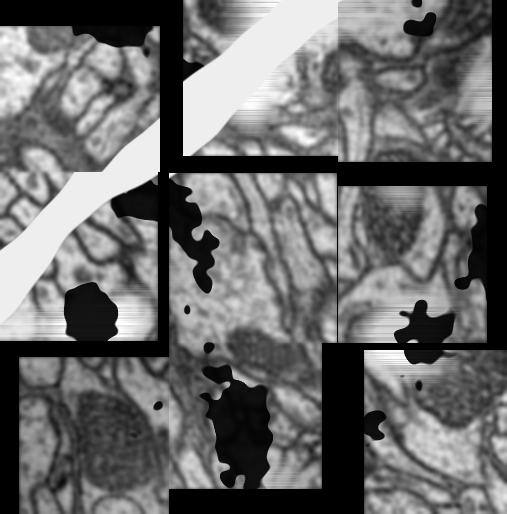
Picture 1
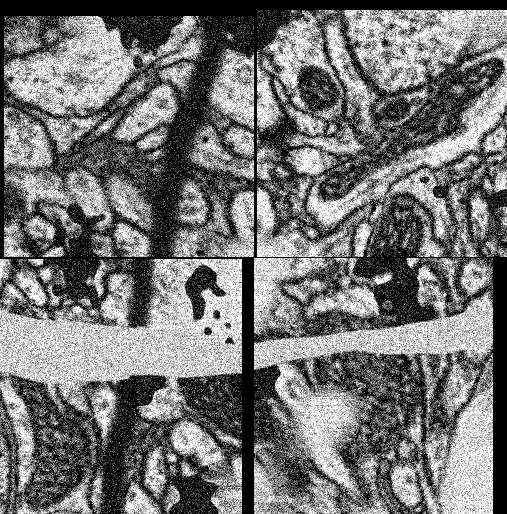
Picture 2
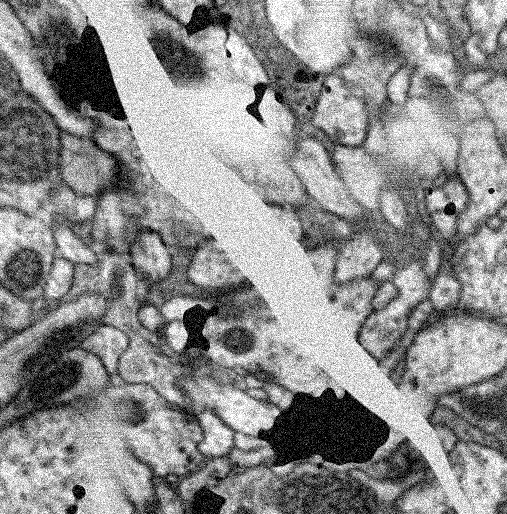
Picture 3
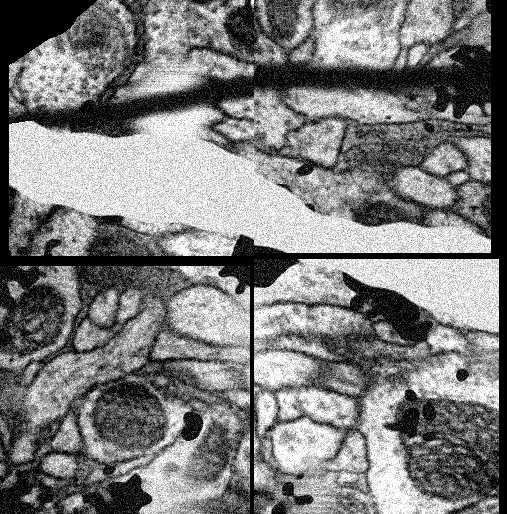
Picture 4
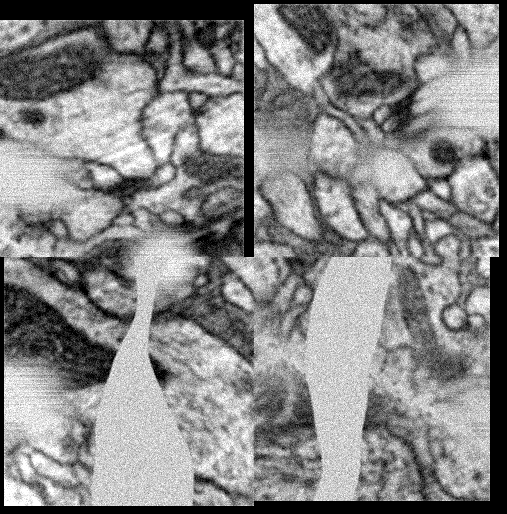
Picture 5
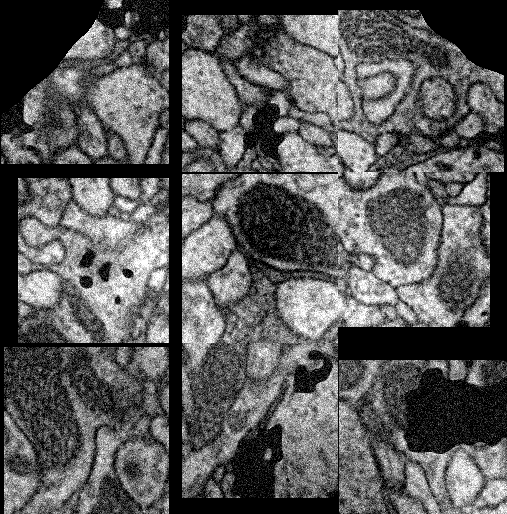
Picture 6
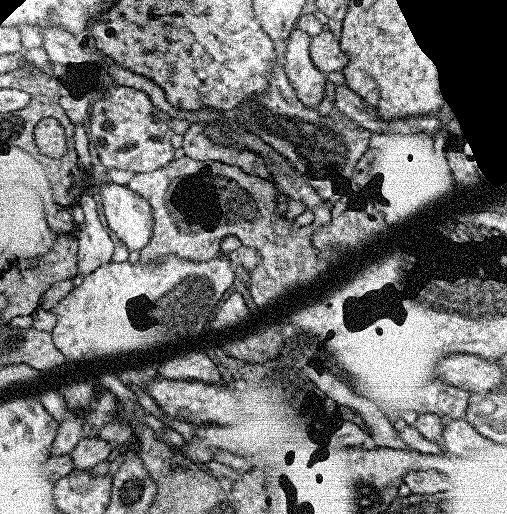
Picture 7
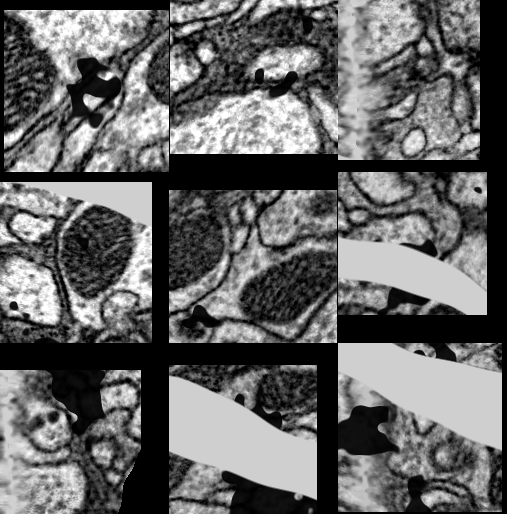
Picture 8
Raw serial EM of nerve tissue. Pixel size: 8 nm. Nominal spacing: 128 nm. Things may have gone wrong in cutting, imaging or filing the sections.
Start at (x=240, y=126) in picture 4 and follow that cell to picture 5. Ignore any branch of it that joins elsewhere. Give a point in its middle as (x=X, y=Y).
(x=333, y=198)

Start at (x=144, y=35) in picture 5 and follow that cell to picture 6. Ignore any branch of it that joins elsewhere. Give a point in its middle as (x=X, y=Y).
(x=204, y=250)

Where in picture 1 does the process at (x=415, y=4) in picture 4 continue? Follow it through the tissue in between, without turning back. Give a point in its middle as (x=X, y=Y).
(x=49, y=512)

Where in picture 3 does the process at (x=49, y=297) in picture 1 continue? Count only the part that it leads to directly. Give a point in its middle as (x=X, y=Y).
(x=428, y=169)

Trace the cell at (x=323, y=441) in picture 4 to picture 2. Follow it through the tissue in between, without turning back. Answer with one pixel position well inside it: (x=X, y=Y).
(x=464, y=104)

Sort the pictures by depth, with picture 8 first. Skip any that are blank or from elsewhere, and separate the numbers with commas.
8, 6, 7, 5, 3, 2, 1, 4

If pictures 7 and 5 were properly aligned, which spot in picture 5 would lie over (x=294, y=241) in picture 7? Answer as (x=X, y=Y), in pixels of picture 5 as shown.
(x=403, y=277)

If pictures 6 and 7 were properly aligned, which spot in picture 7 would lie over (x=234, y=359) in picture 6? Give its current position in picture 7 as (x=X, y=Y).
(x=279, y=375)

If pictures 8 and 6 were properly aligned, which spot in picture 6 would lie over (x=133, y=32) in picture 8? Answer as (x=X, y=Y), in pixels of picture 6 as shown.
(x=360, y=440)

